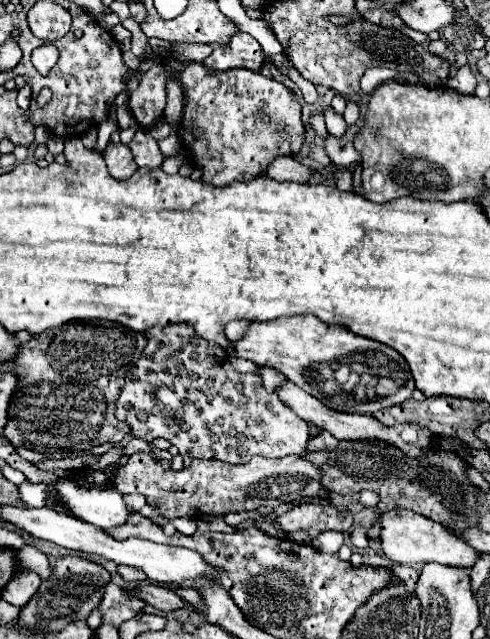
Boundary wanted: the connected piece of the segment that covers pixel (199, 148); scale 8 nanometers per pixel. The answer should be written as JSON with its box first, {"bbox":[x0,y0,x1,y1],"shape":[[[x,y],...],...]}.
{"bbox":[172,63,304,187],"shape":[[[190,63],[180,75],[172,77],[184,85],[184,117],[182,117],[182,145],[194,157],[194,165],[202,169],[202,181],[222,187],[232,181],[250,181],[260,175],[278,155],[294,155],[304,143],[304,125],[300,121],[300,103],[296,95],[272,77],[264,77],[248,69],[216,71],[208,75],[200,63]]]}

